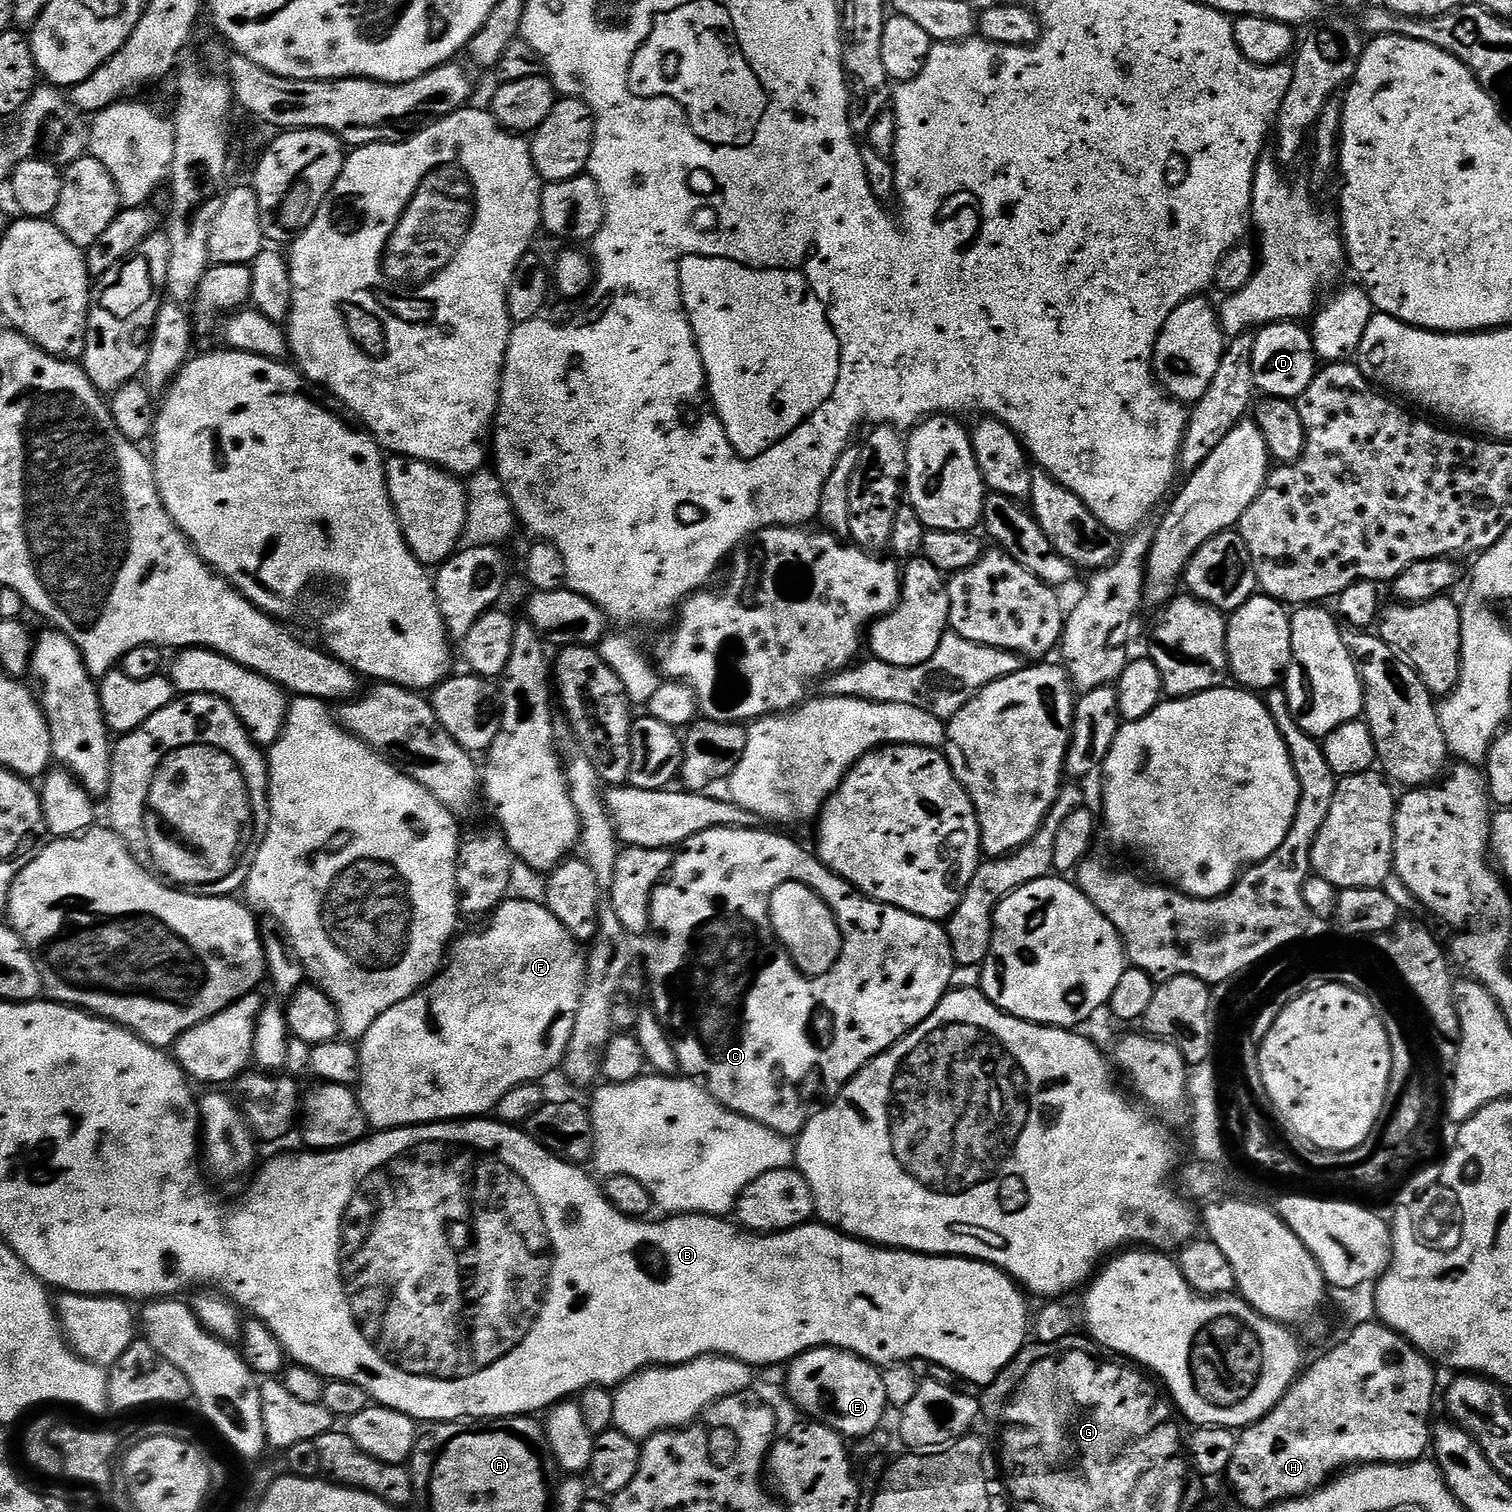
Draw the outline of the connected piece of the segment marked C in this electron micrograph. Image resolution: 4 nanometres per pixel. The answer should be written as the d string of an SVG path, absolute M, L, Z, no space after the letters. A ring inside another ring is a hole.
M763 827L702 830L702 834L694 834L694 838L687 840L675 853L672 871L661 880L652 895L651 927L654 932L656 928L657 934L664 937L656 944L656 957L646 964L646 996L650 1001L650 1010L658 1018L658 1022L665 1028L672 1041L672 1049L680 1063L680 1072L685 1077L699 1078L709 1094L723 1108L729 1108L731 1112L737 1112L748 1120L758 1122L780 1136L796 1138L808 1125L808 1119L814 1115L814 1109L817 1106L824 1106L835 1100L845 1086L873 1058L893 1048L905 1034L914 1031L940 1005L940 1000L950 991L948 983L952 980L954 961L952 947L948 942L948 934L943 923L915 916L901 908L863 896L853 884L829 870L809 849L808 853L802 845L795 844L788 836L764 831ZM784 876L800 876L800 880L812 880L812 884L816 884L818 895L836 915L837 926L840 928L843 940L841 954L836 964L830 966L829 970L821 976L811 976L800 972L792 963L791 957L784 950L775 933L770 930L770 917L768 912L764 912L764 896L768 896L768 892L772 892L772 887L776 887L776 884L782 884Z

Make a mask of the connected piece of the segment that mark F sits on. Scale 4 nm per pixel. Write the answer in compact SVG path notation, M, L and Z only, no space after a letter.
M509 898L502 901L495 912L487 917L485 924L488 925L481 932L472 932L469 936L461 935L453 939L446 956L446 963L431 982L425 984L410 998L390 1006L390 1010L386 1010L386 1014L378 1017L374 1026L366 1030L364 1039L358 1044L360 1053L358 1099L360 1109L373 1129L405 1128L411 1124L435 1124L487 1117L495 1109L502 1094L506 1094L506 1090L514 1090L514 1086L543 1081L543 1076L550 1075L555 1068L557 1071L563 1065L570 1034L574 1034L574 1018L578 1014L578 1002L584 993L586 956L584 960L583 954L580 953L581 945L568 933L566 926L562 926L562 922L554 918L547 904L539 899L536 900Z

